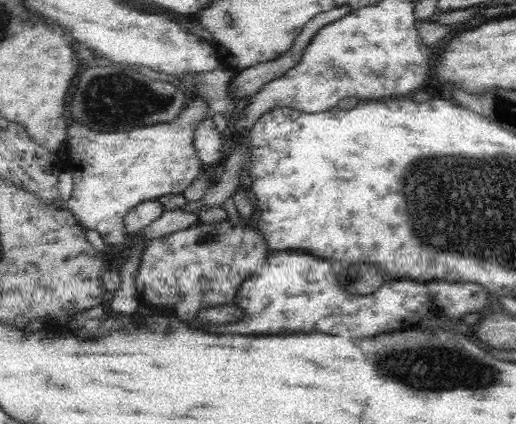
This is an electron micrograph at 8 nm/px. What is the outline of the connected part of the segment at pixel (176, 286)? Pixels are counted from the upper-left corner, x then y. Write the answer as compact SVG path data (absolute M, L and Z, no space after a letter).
M224 220L212 222L210 227L197 223L197 225L192 225L189 228L176 231L176 233L171 233L163 238L164 239L154 239L154 241L146 247L146 251L142 252L142 261L139 261L139 270L135 281L136 289L138 290L139 301L146 303L149 308L170 309L171 313L176 313L176 317L180 317L180 319L194 319L194 317L196 317L196 313L198 313L199 309L202 308L215 307L216 305L234 304L235 295L239 291L242 281L246 279L248 275L254 275L255 272L258 272L259 269L263 267L267 252L270 251L267 243L263 239L263 234L258 233L256 229L246 227L246 225L236 225L236 227L232 227L228 221Z

